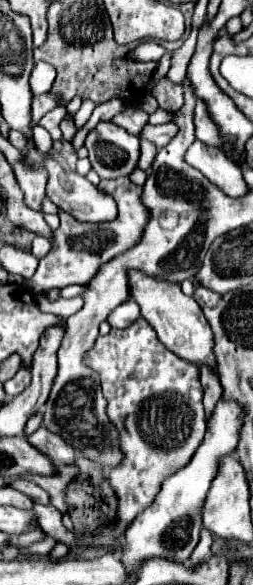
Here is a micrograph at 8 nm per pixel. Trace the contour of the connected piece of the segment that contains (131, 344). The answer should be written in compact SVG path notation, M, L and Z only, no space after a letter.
M139 318L125 330L113 328L107 336L99 336L93 350L85 356L85 364L101 376L107 414L121 432L121 450L125 460L109 472L109 484L117 496L115 518L97 530L85 532L81 538L81 534L65 528L63 515L57 508L33 510L42 531L69 548L115 552L125 528L151 504L161 482L183 468L189 462L189 456L193 456L197 444L201 444L205 434L205 412L201 404L203 388L197 368L169 352L145 318Z

